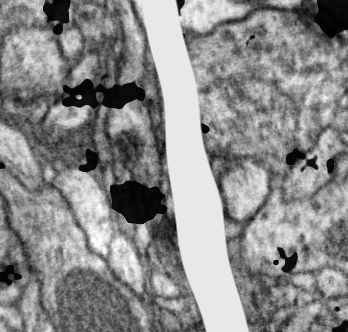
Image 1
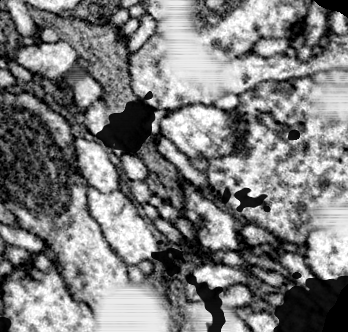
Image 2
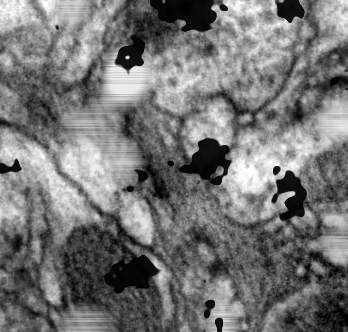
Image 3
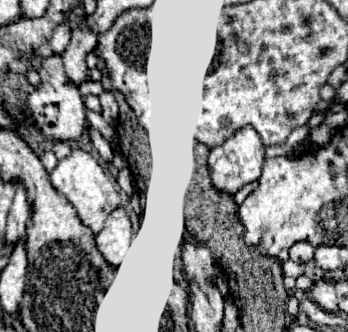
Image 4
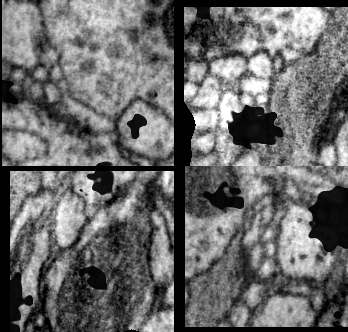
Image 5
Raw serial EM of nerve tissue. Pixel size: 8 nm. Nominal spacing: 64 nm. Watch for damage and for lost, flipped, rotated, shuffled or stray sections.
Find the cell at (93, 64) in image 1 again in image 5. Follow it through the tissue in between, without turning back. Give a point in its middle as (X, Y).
(306, 250)

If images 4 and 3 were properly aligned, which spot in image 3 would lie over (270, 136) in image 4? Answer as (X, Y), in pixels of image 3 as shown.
(246, 102)

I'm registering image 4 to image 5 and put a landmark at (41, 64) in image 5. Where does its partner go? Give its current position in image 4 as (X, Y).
(341, 88)

